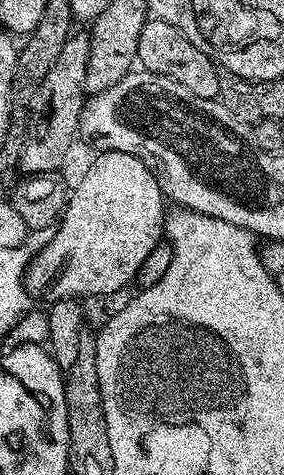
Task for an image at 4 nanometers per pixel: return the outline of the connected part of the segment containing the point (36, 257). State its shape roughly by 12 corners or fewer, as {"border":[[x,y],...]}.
{"border":[[99,152],[32,301],[111,296],[165,236],[165,197],[133,154]]}

